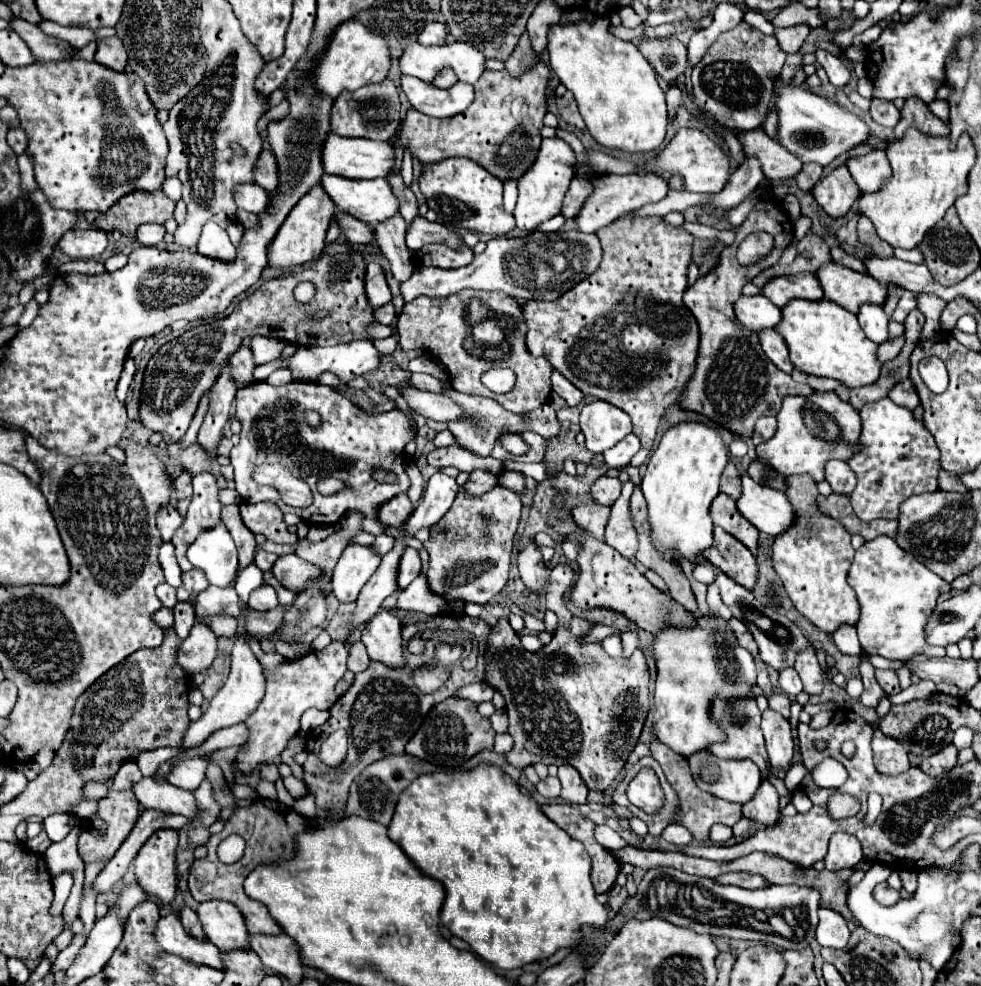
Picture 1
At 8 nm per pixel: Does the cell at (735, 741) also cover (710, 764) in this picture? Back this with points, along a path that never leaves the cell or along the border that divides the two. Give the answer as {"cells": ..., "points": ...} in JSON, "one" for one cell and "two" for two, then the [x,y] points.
{"cells":"two","points":[[709,748],[714,755],[722,759],[742,760],[746,758],[747,760],[752,760],[758,765],[763,776]]}

